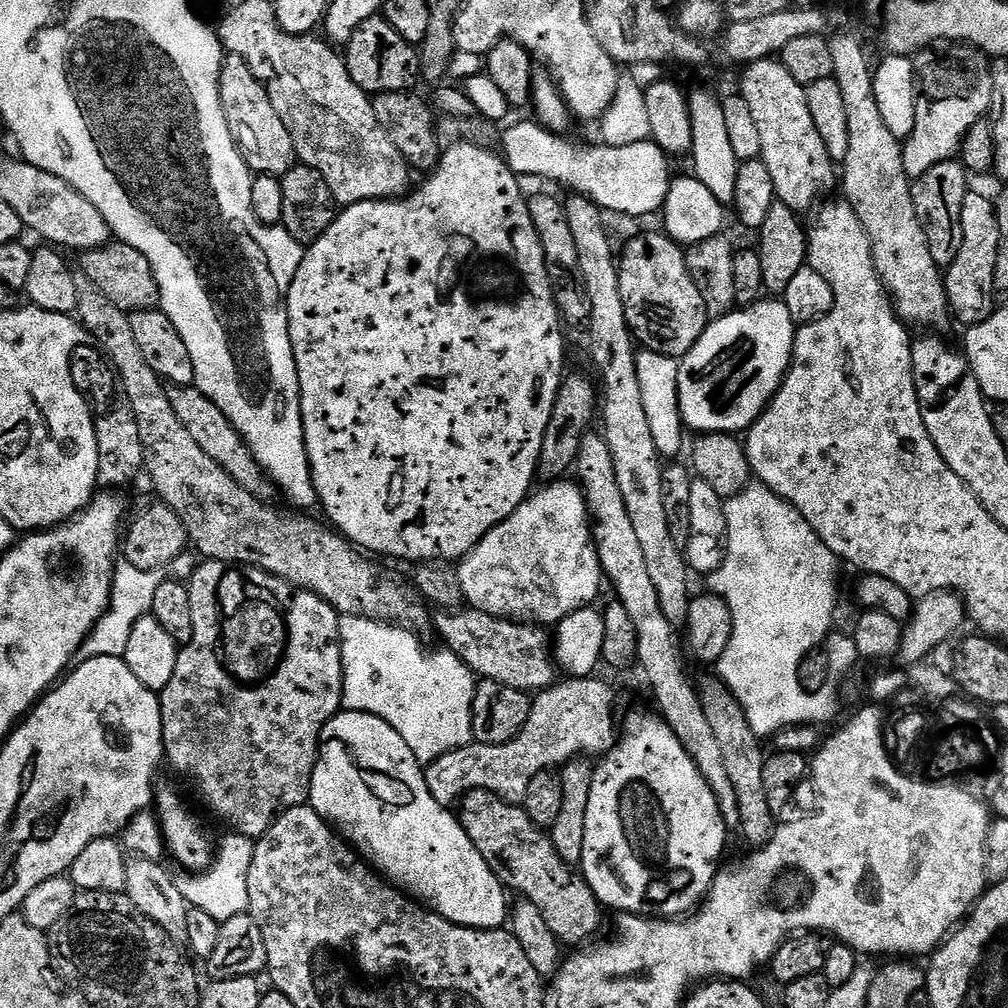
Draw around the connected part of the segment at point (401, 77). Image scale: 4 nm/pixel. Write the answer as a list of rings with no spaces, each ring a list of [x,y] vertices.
[[[380,14],[366,18],[366,22],[354,30],[354,38],[350,38],[342,59],[350,78],[354,78],[356,85],[369,94],[406,92],[415,89],[416,80],[421,79],[417,45],[402,38]]]

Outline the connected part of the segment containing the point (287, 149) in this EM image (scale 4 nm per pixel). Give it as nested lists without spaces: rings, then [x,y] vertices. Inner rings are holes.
[[[228,54],[220,65],[220,105],[226,114],[226,126],[230,126],[230,134],[246,162],[246,166],[254,174],[261,176],[282,177],[297,163],[294,150],[294,138],[290,138],[290,130],[286,130],[286,122],[278,118],[278,110],[274,110],[274,102],[270,102],[264,83],[246,66],[242,58]]]

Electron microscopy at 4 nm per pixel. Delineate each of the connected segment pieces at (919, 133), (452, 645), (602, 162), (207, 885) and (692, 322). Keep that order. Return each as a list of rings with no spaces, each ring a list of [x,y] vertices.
[[[948,42],[935,50],[925,50],[912,60],[912,69],[918,89],[914,130],[902,144],[902,166],[909,181],[922,178],[926,170],[953,159],[970,126],[992,111],[992,60],[971,44]]]
[[[471,606],[459,610],[440,610],[434,616],[434,632],[444,639],[443,647],[453,652],[477,677],[493,680],[502,686],[510,686],[519,692],[535,694],[557,683],[558,665],[554,659],[554,644],[543,627],[531,622],[505,620],[503,616],[491,616]]]
[[[533,119],[512,125],[502,136],[502,155],[517,177],[538,176],[550,180],[575,195],[585,196],[606,211],[624,216],[648,216],[664,206],[660,190],[667,189],[667,153],[651,139],[629,146],[580,146],[559,133],[549,132]]]
[[[228,834],[214,852],[214,859],[207,868],[195,874],[184,874],[177,879],[178,890],[186,898],[189,906],[198,910],[206,910],[210,918],[226,921],[235,916],[245,915],[248,907],[248,875],[250,862],[254,862],[256,840],[251,836]]]
[[[657,232],[636,236],[624,249],[619,249],[618,267],[622,306],[626,310],[626,322],[641,349],[648,349],[664,356],[683,358],[692,349],[694,342],[702,338],[705,328],[710,323],[710,317],[702,302],[702,294],[698,294],[698,286],[694,286],[686,270],[685,249],[668,235]]]

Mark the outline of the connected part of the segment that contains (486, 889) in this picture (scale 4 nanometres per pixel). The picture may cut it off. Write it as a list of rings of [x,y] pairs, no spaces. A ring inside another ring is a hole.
[[[347,710],[337,712],[336,717],[324,727],[320,735],[320,756],[316,759],[316,769],[312,775],[310,807],[323,820],[329,821],[336,826],[341,824],[345,828],[345,832],[342,832],[343,839],[361,857],[367,858],[371,867],[387,883],[399,888],[401,892],[407,894],[411,899],[423,904],[425,908],[437,912],[439,916],[446,918],[452,924],[462,925],[463,928],[495,928],[500,930],[505,927],[506,921],[510,916],[510,900],[508,904],[507,898],[504,897],[506,895],[504,885],[492,873],[490,866],[486,866],[482,854],[478,854],[478,850],[474,846],[474,842],[470,842],[466,830],[462,830],[459,819],[449,809],[444,808],[438,802],[434,802],[434,794],[430,794],[430,790],[426,786],[424,768],[420,761],[414,758],[414,750],[410,750],[410,746],[406,746],[405,740],[402,739],[402,734],[398,734],[398,730],[394,730],[394,726],[390,726],[390,722],[365,712],[350,712]]]

